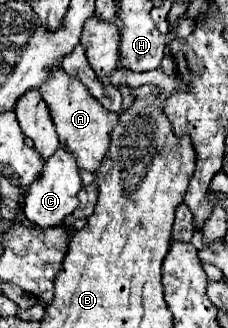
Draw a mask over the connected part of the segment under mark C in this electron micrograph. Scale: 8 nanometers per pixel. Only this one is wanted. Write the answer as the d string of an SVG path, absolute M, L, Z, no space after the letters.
M62 146L44 162L44 168L40 176L30 184L26 200L24 200L24 214L28 220L32 220L40 228L50 228L58 226L64 222L68 214L72 214L78 206L78 192L82 188L82 180L78 174L76 160L68 150Z

